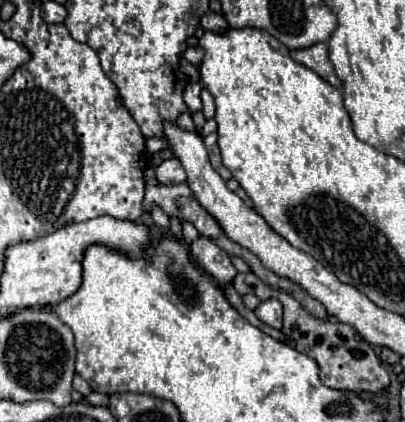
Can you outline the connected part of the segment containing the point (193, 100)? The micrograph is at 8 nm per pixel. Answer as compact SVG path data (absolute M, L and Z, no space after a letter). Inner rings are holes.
M191 83L187 89L185 89L185 103L187 107L195 113L195 111L201 111L203 109L203 103L201 103L201 83Z

